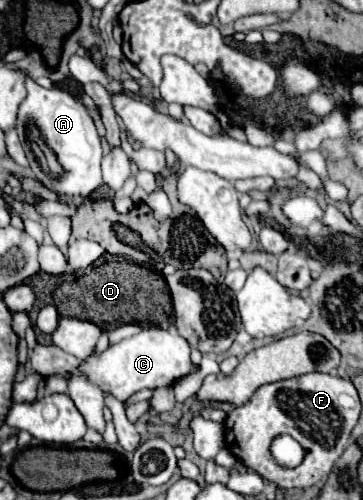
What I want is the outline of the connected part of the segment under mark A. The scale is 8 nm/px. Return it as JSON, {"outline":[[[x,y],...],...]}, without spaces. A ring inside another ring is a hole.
{"outline":[[[26,80],[26,88],[28,88],[28,96],[26,100],[20,104],[18,110],[18,120],[16,120],[16,130],[18,136],[22,140],[28,160],[30,160],[30,168],[36,174],[36,178],[40,182],[44,182],[48,188],[56,190],[58,194],[66,194],[66,196],[88,196],[90,192],[94,192],[98,186],[102,186],[102,172],[100,172],[100,162],[102,162],[102,144],[100,144],[100,136],[98,130],[88,114],[88,110],[78,102],[78,98],[74,98],[70,92],[62,90],[62,88],[42,88],[38,86],[34,80]],[[34,122],[36,128],[40,130],[40,134],[44,136],[46,144],[54,150],[58,162],[62,164],[64,172],[60,178],[50,178],[46,176],[38,162],[32,156],[30,144],[26,140],[26,124]]]}

